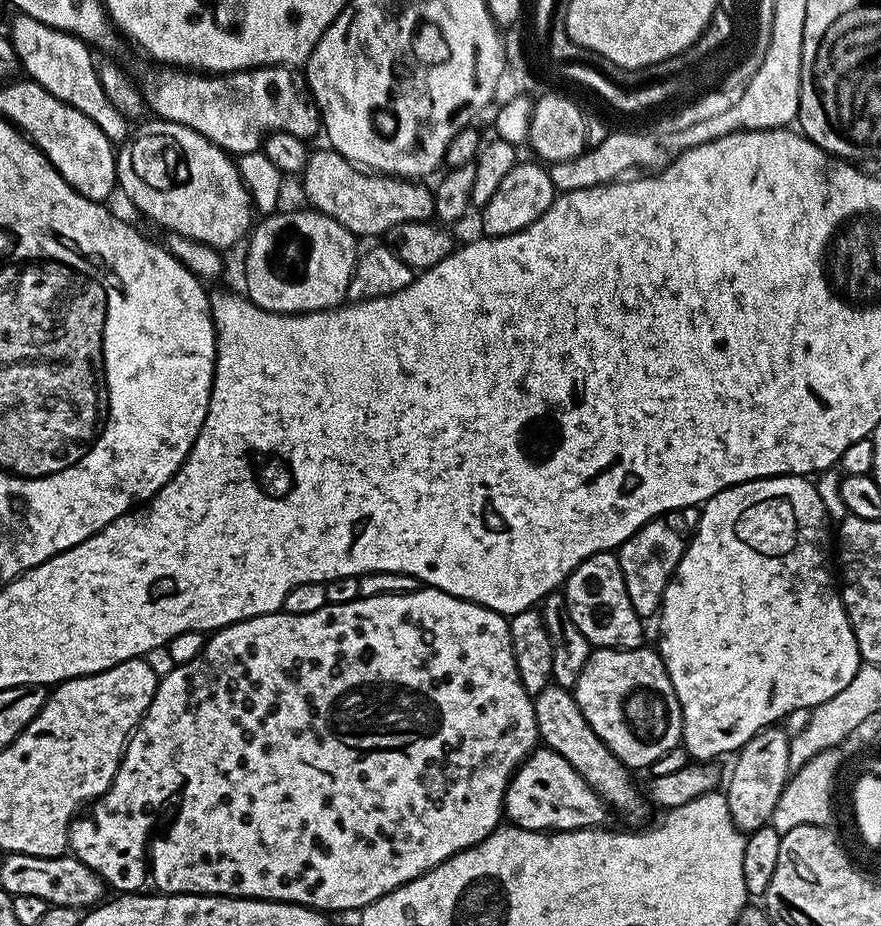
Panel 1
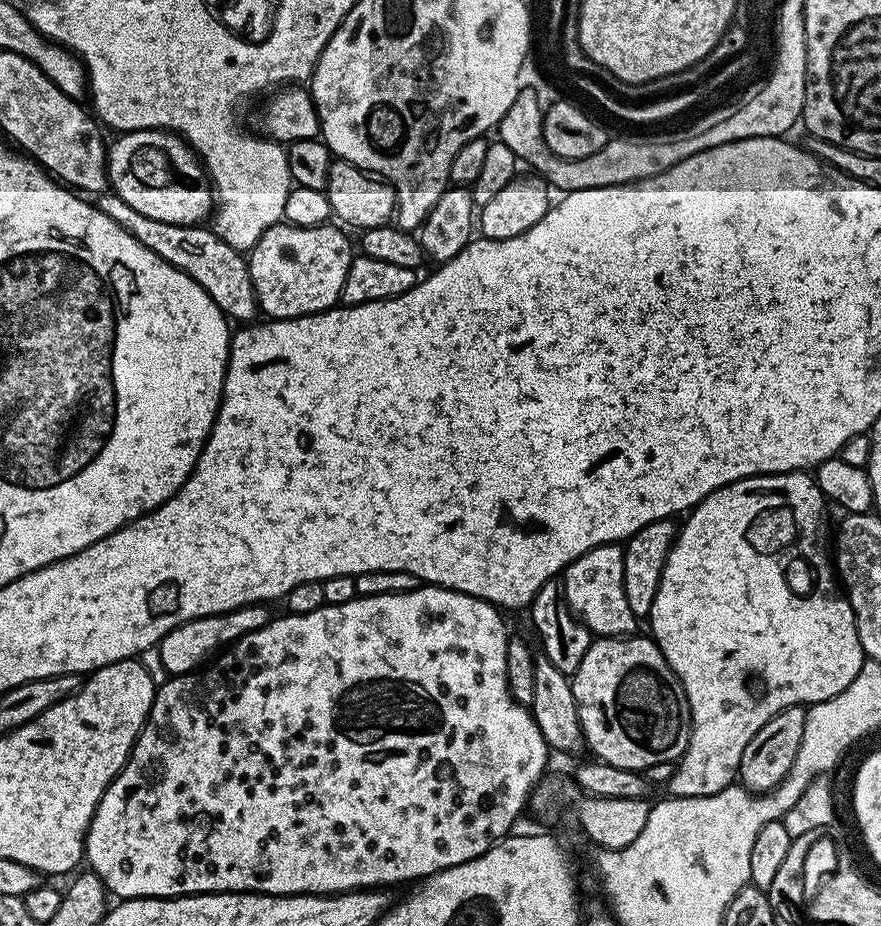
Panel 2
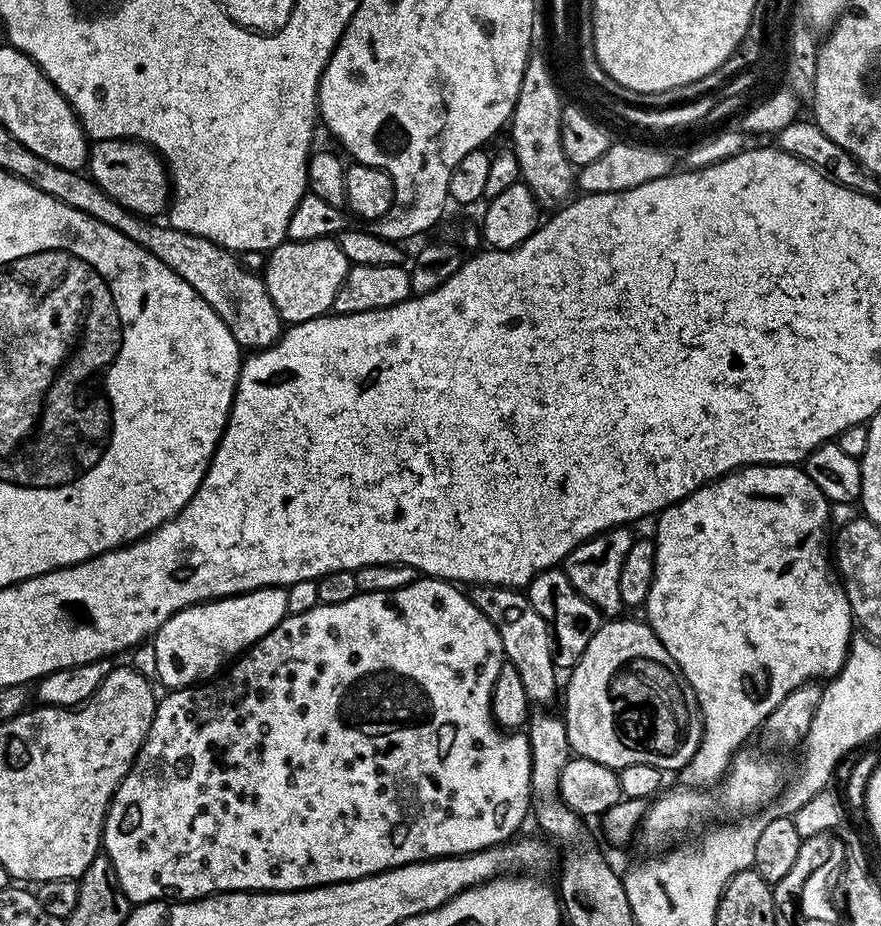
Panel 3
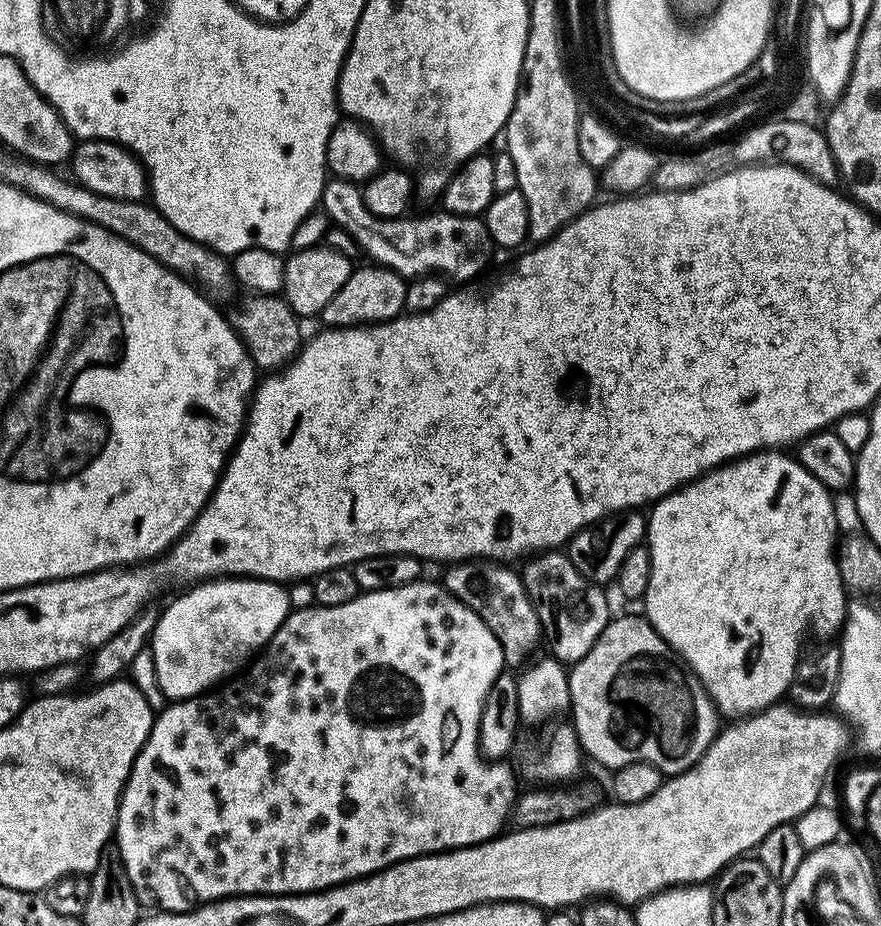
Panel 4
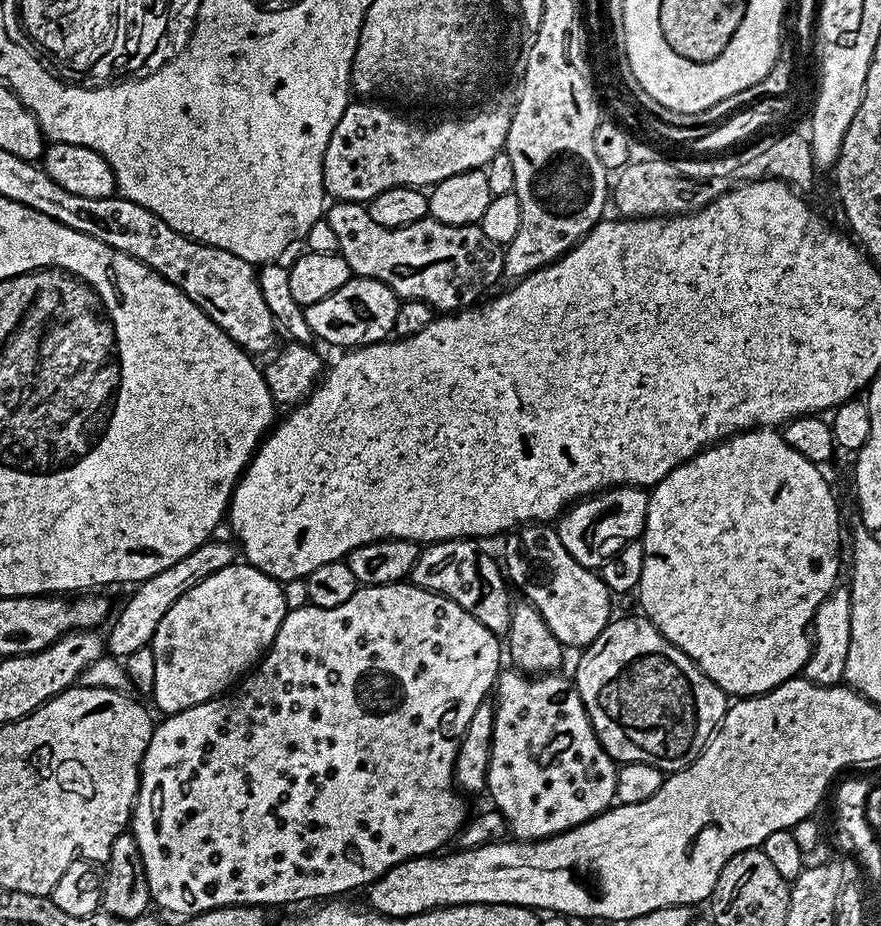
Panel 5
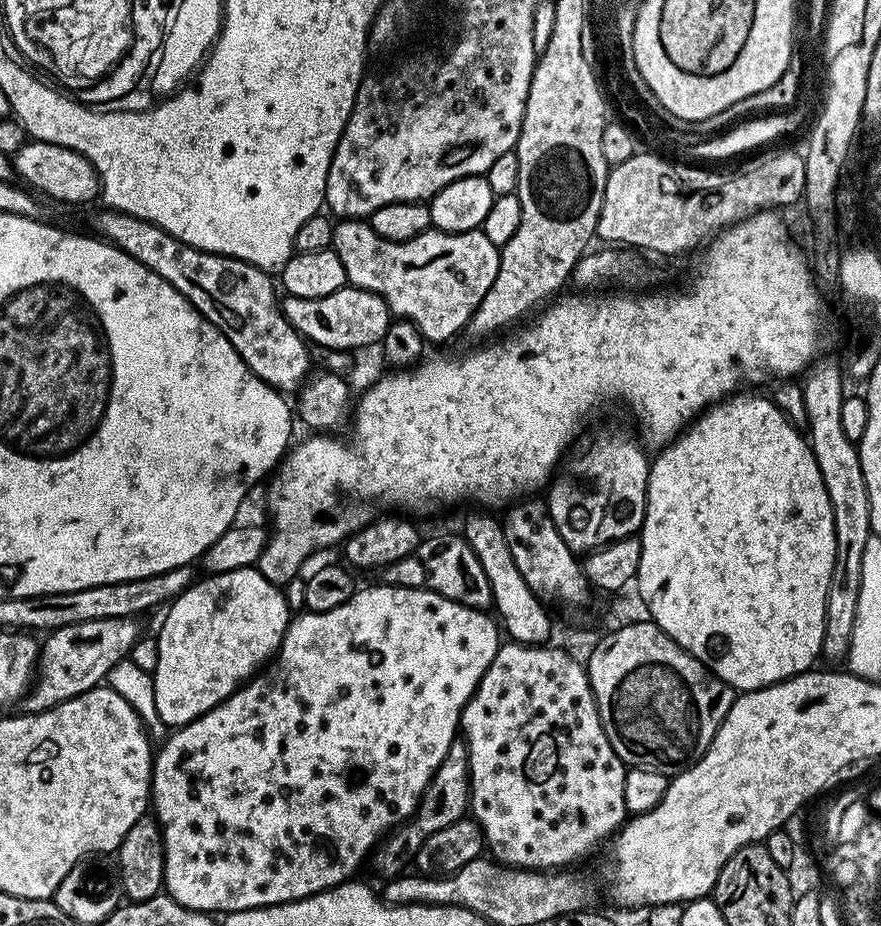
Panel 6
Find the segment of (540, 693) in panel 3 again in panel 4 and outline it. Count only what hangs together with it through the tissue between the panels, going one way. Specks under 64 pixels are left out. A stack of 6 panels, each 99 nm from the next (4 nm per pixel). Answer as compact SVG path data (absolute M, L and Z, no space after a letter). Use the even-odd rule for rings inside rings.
M462 560L447 565L442 577L444 588L458 598L458 602L470 606L470 610L474 610L474 614L478 614L478 618L490 626L490 634L498 638L505 665L508 666L523 665L533 655L531 652L535 650L536 643L542 640L540 619L526 594L521 573L512 568L515 567L504 562Z

